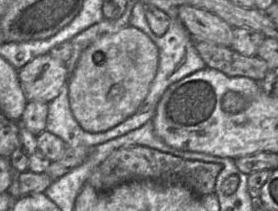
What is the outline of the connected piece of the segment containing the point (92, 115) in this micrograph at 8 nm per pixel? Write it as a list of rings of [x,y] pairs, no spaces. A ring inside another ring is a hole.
[[[131,25],[97,38],[81,53],[69,83],[70,108],[82,129],[104,132],[133,115],[148,95],[158,64],[156,44]]]

